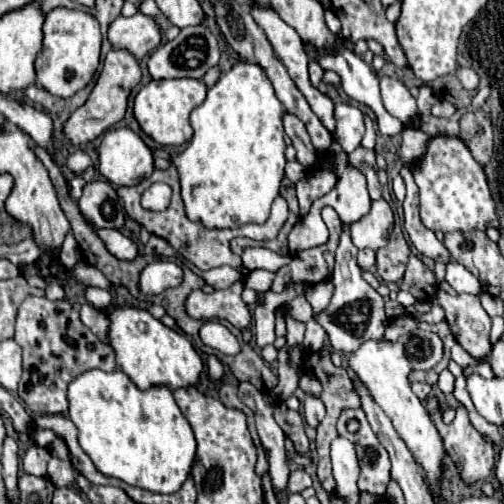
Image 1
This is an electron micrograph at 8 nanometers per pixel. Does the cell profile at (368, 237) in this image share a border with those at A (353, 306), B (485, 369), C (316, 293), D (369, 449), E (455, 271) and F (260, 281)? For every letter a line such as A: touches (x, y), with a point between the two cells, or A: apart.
A: touches (350, 239)
B: apart
C: apart
D: apart
E: apart
F: apart

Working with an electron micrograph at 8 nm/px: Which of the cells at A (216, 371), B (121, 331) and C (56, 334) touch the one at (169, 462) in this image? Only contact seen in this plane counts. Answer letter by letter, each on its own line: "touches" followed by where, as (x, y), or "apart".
A: apart
B: touches (145, 388)
C: touches (78, 376)

